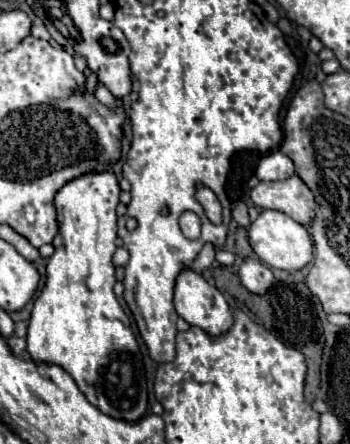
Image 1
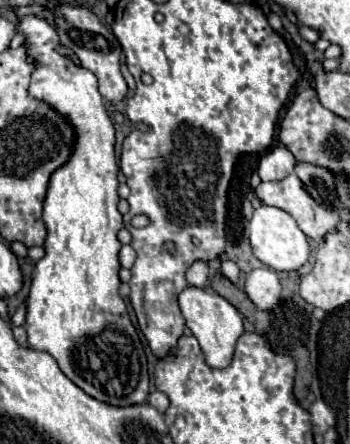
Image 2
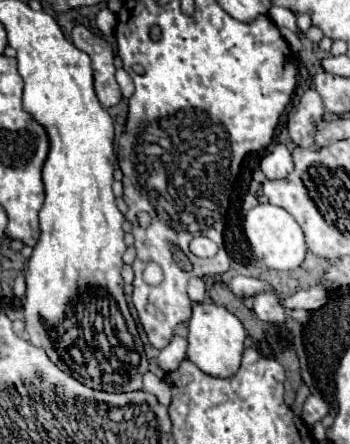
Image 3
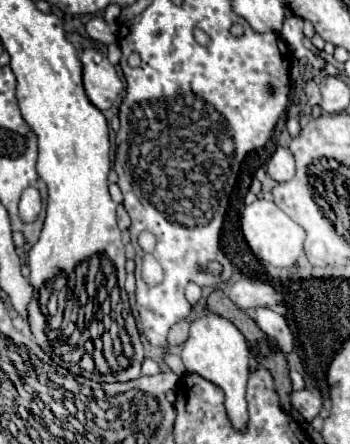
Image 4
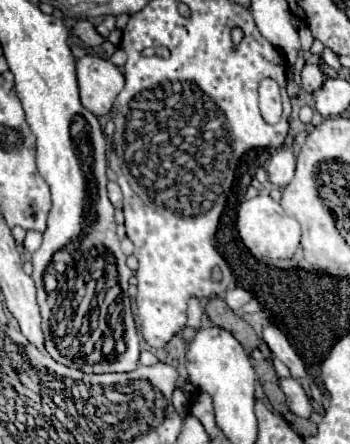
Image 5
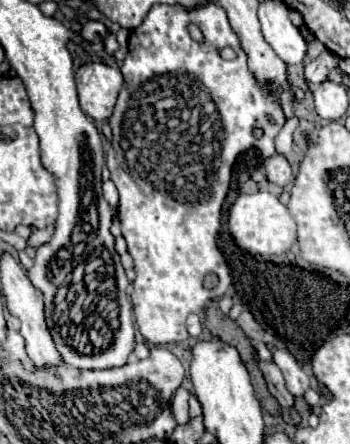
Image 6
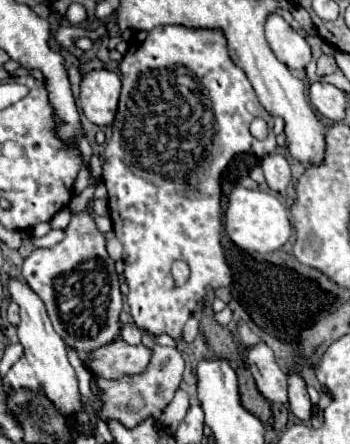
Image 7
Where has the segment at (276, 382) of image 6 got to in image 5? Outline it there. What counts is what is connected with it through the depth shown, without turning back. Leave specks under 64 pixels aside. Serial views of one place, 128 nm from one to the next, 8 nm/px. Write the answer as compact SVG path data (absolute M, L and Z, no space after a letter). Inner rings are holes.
M282 378L280 380L280 386L286 394L286 402L288 402L288 408L302 416L302 418L310 418L312 416L312 402L308 398L308 394L304 392L304 388L298 384L298 380L294 378Z

